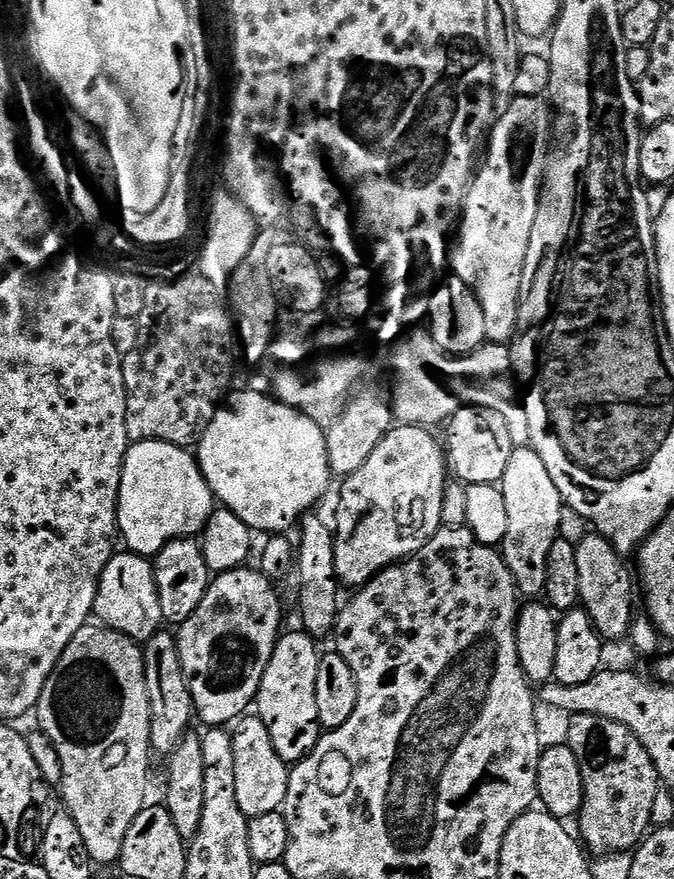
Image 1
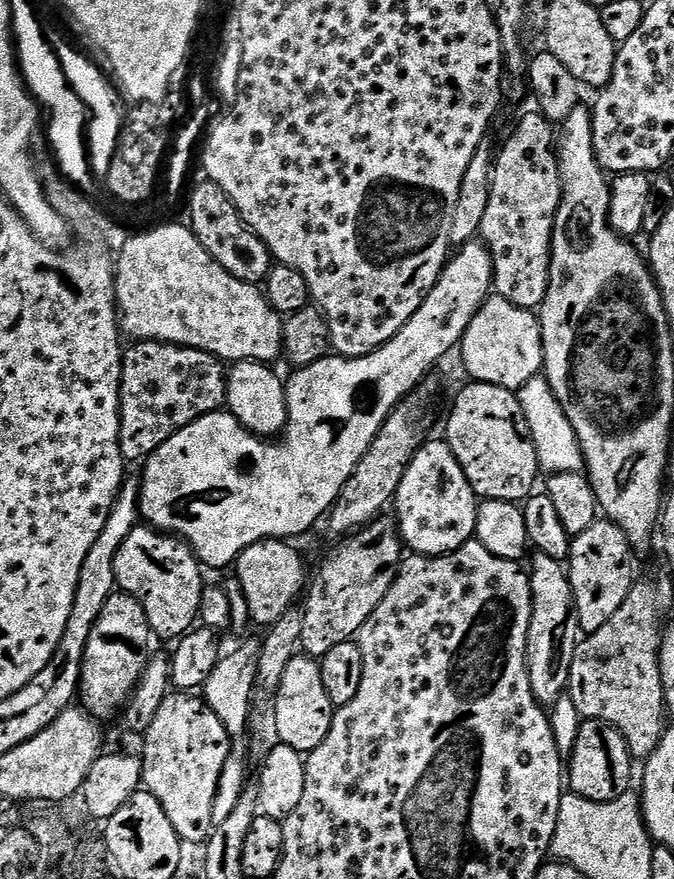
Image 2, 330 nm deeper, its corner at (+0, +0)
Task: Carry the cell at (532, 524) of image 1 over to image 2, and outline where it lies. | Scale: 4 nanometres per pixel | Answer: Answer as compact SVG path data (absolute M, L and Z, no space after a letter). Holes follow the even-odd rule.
M541 554L534 555L530 575L532 578L532 617L526 638L526 658L530 690L541 706L556 704L550 708L552 733L561 757L571 756L574 742L578 740L582 718L578 706L565 694L570 678L570 666L574 666L574 654L582 639L580 623L572 602L572 587L568 581L568 569L561 561Z

